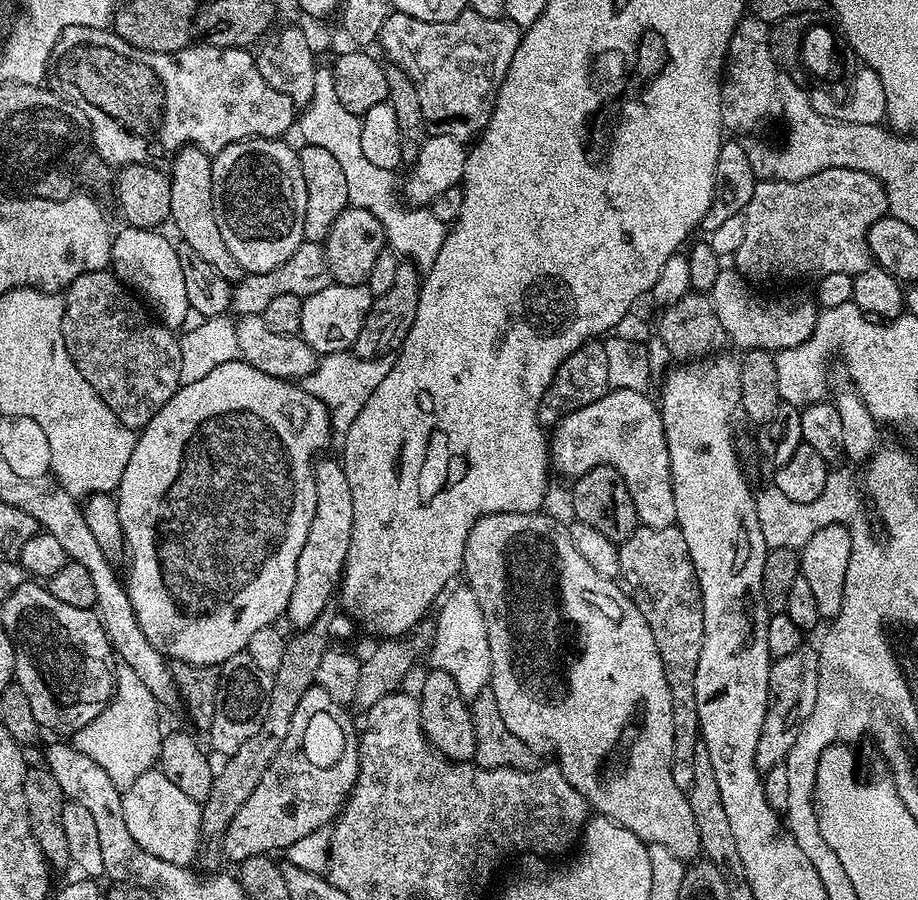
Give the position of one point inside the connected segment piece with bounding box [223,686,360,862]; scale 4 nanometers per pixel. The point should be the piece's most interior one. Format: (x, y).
(314, 771)

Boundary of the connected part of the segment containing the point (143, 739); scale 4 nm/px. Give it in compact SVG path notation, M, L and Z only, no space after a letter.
M120 662L115 665L114 671L116 687L112 701L102 710L102 714L98 714L98 718L94 718L94 722L75 732L70 743L86 754L86 758L94 758L97 768L106 770L116 787L123 790L159 761L162 731L160 712L156 709L158 701L150 690L142 684L130 666Z

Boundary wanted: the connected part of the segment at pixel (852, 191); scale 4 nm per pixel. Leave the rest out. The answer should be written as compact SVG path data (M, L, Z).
M824 168L818 174L810 174L810 178L802 178L798 182L786 182L785 180L761 180L757 179L754 186L754 194L750 202L743 210L743 218L746 222L746 235L742 238L742 246L738 246L734 257L735 267L744 278L757 276L760 280L800 280L803 276L819 277L821 274L850 274L858 275L862 270L870 266L870 253L868 250L868 231L876 222L888 212L888 197L884 193L884 186L870 174L862 170L850 170L849 168Z

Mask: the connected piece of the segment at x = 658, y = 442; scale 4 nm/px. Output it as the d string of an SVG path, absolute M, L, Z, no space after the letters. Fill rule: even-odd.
M615 389L590 406L564 416L550 432L550 464L564 476L575 478L586 474L599 464L611 464L620 471L626 482L630 498L634 502L636 519L645 528L670 528L676 524L674 486L672 485L672 463L668 443L664 437L664 423L660 409L643 391Z

